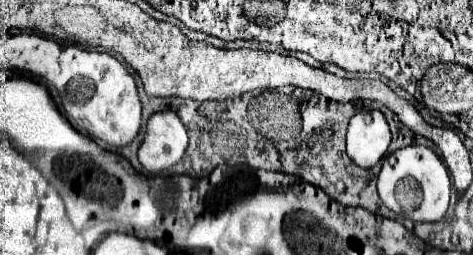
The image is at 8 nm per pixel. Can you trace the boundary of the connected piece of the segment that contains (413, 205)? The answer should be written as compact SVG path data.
M404 146L388 154L378 174L378 194L386 208L414 222L438 222L448 210L450 178L444 162L428 146Z

